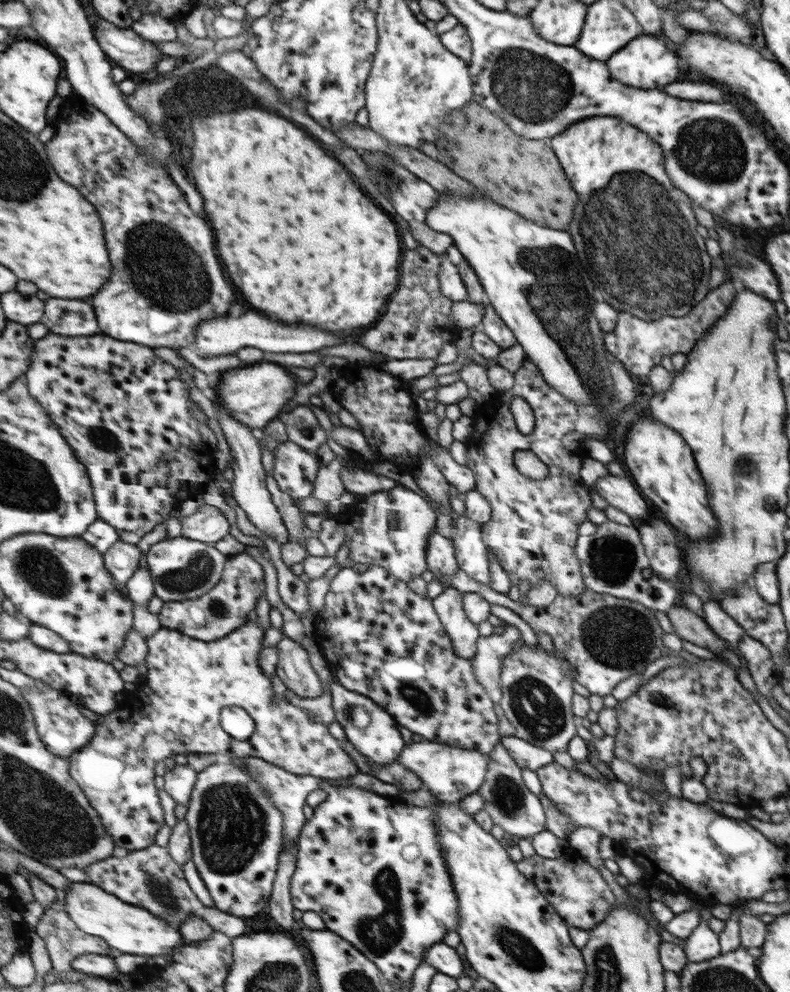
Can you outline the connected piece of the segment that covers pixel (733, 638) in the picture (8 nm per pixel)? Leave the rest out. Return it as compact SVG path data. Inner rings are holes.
M708 600L703 604L704 620L706 624L727 643L733 647L745 636L745 630L738 622L728 616L716 600Z

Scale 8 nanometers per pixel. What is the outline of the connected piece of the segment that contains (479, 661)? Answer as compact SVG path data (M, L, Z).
M507 627L500 635L495 633L488 637L480 635L476 640L477 651L471 658L471 664L476 670L477 679L494 701L500 701L503 697L501 689L503 660L513 650L518 633L517 629Z

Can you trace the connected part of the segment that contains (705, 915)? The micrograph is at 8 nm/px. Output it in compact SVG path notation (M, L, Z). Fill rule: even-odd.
M703 906L700 910L700 924L685 938L685 956L689 961L702 962L720 955L719 935L708 927L708 921L714 917L710 908Z

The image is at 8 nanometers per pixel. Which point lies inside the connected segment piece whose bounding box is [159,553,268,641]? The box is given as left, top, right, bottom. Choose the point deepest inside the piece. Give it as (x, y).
(229, 606)

